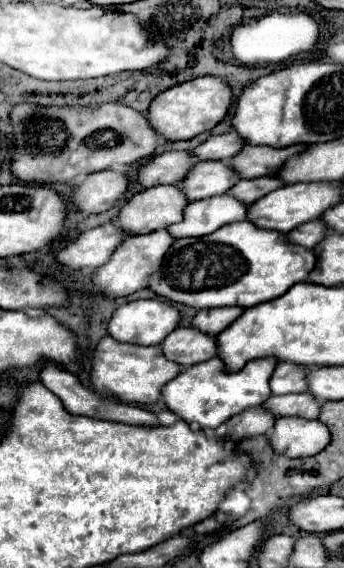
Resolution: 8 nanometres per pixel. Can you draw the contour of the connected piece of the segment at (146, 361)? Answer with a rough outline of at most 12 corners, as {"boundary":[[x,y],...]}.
{"boundary":[[104,336],[94,388],[122,402],[154,404],[182,368],[160,346]]}

